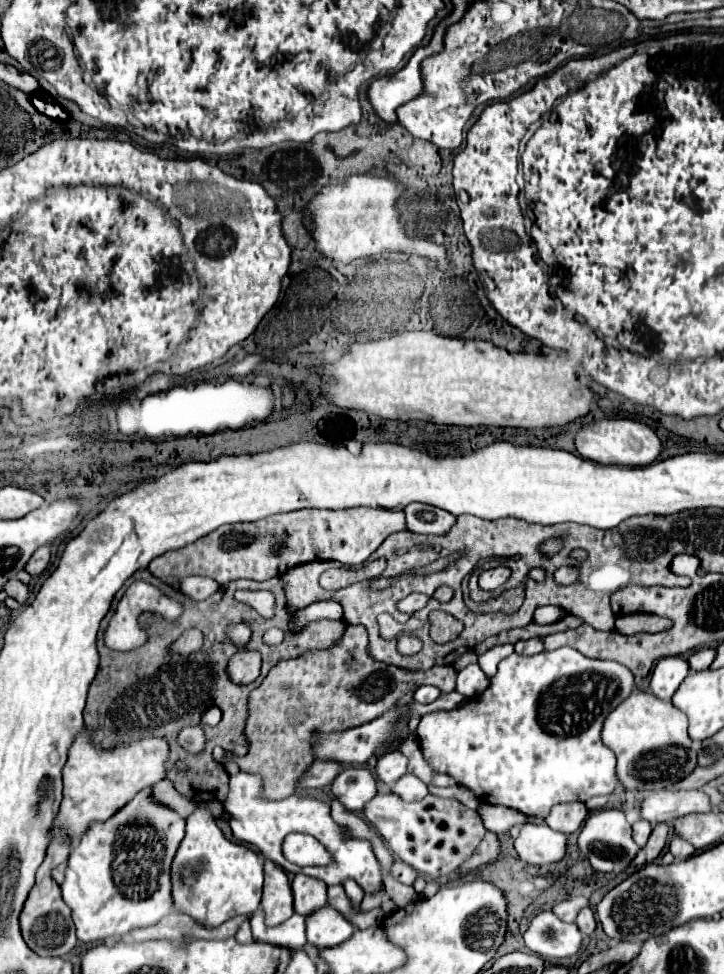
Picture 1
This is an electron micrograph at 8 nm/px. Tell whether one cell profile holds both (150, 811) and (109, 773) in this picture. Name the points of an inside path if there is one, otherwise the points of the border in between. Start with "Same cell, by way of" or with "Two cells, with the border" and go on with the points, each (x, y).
Two cells, with the border (74, 842), (79, 841), (82, 834), (86, 833), (90, 822), (106, 821), (120, 810), (122, 806), (130, 802), (140, 790), (153, 786)

